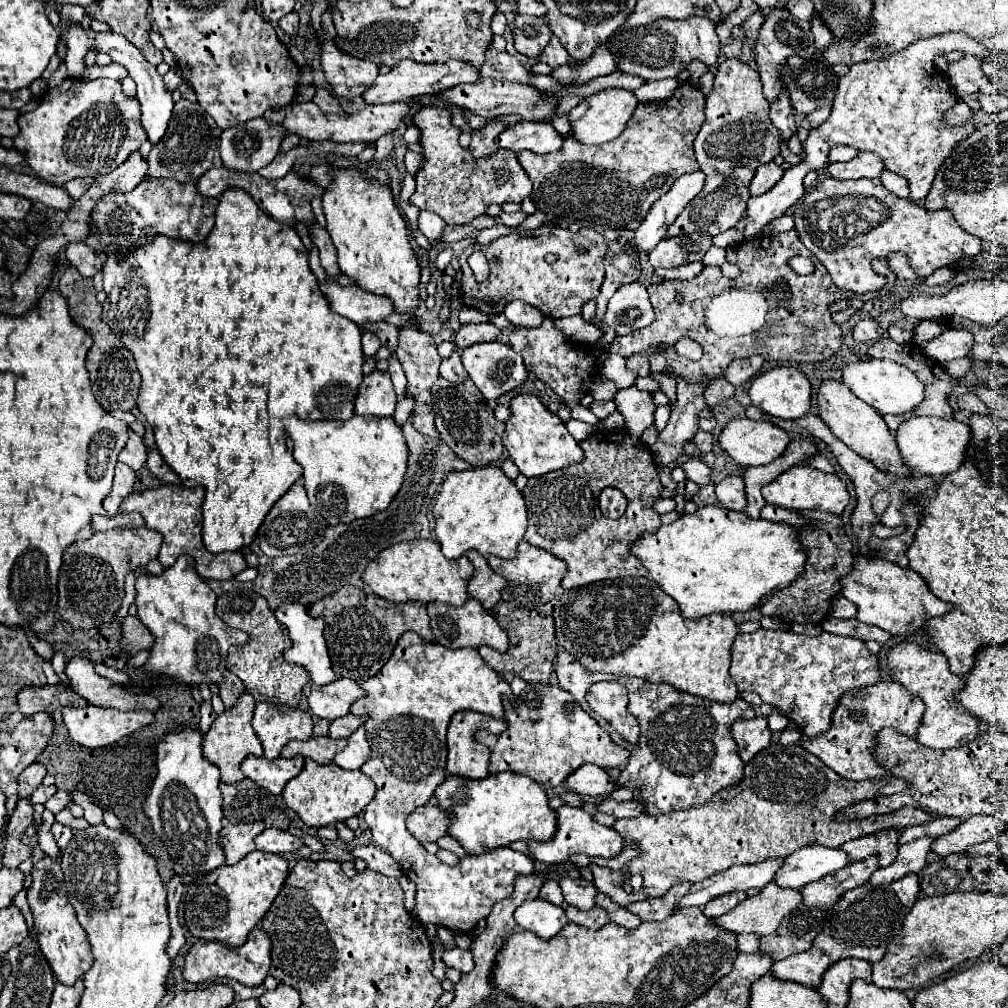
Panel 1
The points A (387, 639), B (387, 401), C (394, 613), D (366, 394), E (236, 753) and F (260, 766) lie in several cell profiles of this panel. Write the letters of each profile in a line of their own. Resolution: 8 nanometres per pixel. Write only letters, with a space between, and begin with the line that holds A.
A C
B D
E
F

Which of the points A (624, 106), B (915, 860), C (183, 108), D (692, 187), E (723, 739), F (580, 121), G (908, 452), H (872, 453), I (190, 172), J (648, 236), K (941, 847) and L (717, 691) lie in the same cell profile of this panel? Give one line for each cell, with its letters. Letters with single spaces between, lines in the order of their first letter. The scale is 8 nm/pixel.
A F
B
C I
D J
E
G
H
K
L

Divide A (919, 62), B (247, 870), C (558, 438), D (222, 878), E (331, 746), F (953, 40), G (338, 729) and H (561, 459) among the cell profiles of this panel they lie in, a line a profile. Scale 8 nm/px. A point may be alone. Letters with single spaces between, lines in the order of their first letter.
A F
B D
C H
E
G

